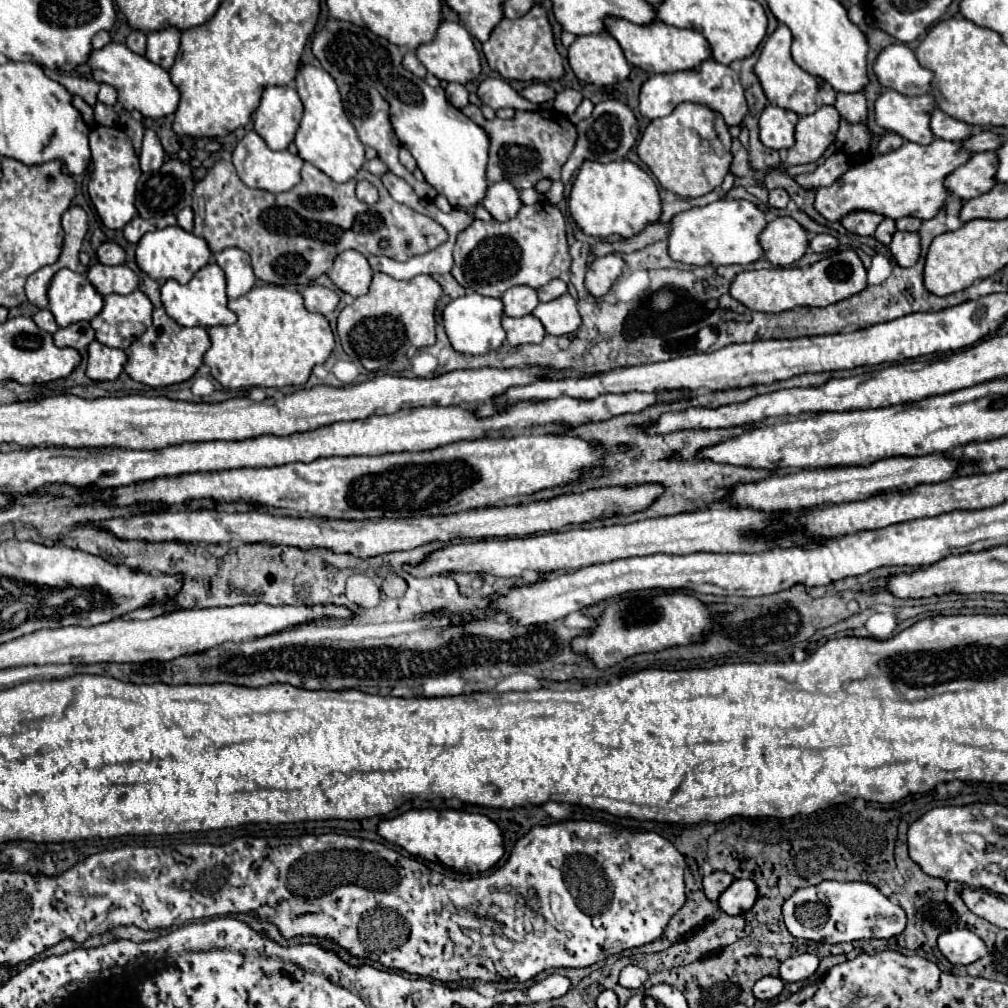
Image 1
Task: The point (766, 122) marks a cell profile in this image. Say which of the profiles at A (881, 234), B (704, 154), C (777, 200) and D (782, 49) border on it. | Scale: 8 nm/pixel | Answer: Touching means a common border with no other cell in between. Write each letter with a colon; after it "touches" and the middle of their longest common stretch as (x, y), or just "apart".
A: apart
B: apart
C: apart
D: touches (784, 108)

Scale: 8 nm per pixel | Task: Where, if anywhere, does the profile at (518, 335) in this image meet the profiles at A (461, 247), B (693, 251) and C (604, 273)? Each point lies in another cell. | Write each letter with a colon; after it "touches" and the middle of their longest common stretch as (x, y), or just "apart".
A: apart
B: apart
C: apart

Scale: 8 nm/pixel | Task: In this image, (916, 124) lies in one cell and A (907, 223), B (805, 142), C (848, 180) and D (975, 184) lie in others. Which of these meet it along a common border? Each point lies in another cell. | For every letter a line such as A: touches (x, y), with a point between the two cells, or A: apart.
A: apart
B: apart
C: touches (919, 142)
D: apart

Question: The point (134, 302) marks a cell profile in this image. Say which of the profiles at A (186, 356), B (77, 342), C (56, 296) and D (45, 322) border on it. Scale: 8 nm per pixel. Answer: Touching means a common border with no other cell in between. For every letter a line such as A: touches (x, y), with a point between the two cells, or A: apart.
A: touches (143, 332)
B: touches (92, 330)
C: touches (100, 310)
D: apart

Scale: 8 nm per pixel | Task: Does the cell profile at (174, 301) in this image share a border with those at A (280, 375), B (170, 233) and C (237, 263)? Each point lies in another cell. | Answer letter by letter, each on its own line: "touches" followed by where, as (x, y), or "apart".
A: touches (227, 324)
B: touches (190, 279)
C: touches (224, 276)

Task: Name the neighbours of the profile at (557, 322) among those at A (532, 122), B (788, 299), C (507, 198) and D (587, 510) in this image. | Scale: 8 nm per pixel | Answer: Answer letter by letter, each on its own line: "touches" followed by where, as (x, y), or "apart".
A: apart
B: apart
C: apart
D: apart

